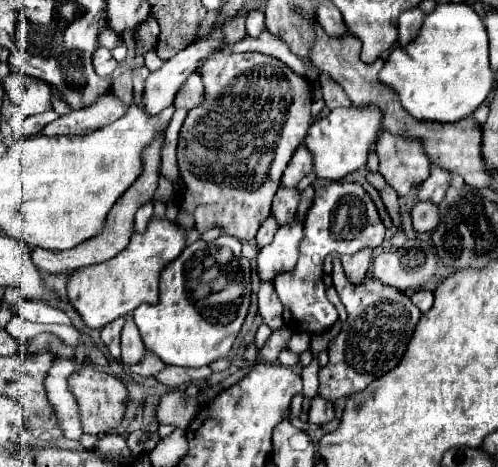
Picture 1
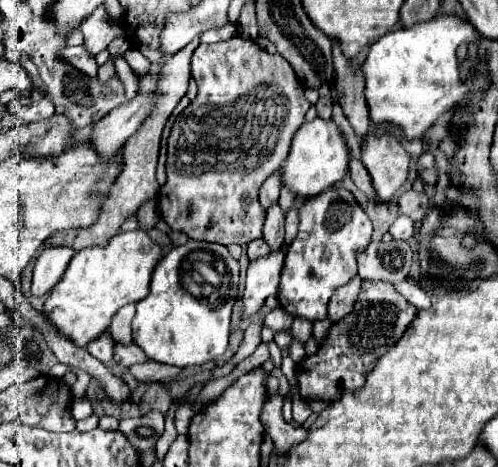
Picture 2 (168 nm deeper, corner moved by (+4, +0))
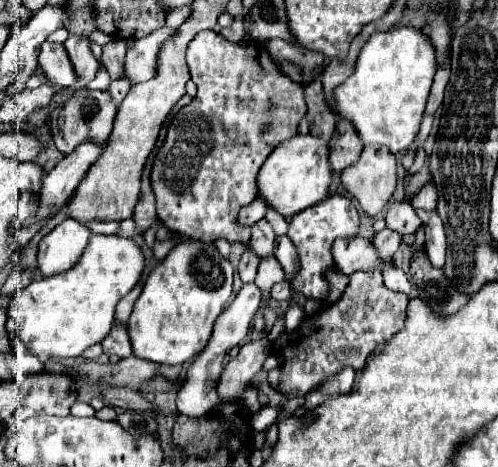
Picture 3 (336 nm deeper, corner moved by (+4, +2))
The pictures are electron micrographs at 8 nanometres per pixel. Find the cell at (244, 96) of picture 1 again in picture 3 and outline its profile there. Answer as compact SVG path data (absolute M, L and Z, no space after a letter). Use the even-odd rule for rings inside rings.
M204 30L200 32L190 44L188 44L188 68L190 68L190 76L192 80L196 82L198 86L198 94L194 96L194 100L184 106L176 116L174 120L170 122L170 128L168 128L168 134L166 134L166 140L164 140L164 146L158 150L156 158L154 158L154 164L152 164L152 188L154 188L154 194L156 194L156 212L158 212L158 218L160 222L172 230L172 232L178 232L178 234L184 234L186 238L192 238L192 240L202 240L202 242L216 242L220 238L228 240L228 242L240 242L240 244L248 244L250 242L250 228L242 228L238 224L238 210L246 204L250 204L256 196L258 196L258 184L256 184L256 176L260 172L260 166L264 164L264 160L268 158L268 154L278 146L282 144L284 140L292 138L298 134L298 122L300 118L306 114L306 102L304 102L304 88L302 84L290 80L288 76L282 74L282 70L272 62L272 58L268 56L268 52L260 46L260 44L240 44L240 42L230 42L226 40L222 34L216 34L214 30Z

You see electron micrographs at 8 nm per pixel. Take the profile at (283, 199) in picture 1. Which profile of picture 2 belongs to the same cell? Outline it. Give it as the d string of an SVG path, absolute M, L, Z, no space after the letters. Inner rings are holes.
M278 204L270 206L270 210L266 212L266 222L264 222L262 238L270 246L272 252L280 250L282 244L284 244L284 214L282 214Z

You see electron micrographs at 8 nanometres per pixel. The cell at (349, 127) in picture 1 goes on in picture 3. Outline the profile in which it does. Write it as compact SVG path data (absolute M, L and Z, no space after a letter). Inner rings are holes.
M296 134L294 138L274 148L274 152L266 158L258 174L258 190L272 208L276 208L284 218L290 218L300 210L322 202L328 196L328 188L332 182L332 168L328 158L328 140L322 140L322 136Z

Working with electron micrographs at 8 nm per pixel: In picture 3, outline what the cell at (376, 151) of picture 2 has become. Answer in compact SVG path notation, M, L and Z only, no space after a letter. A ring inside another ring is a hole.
M366 146L358 164L352 164L342 172L342 184L368 216L376 216L396 190L396 156L388 152L388 148L374 150Z

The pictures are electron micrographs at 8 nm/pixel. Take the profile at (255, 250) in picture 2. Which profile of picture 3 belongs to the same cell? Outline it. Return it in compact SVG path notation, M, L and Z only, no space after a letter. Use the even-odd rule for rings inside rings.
M246 248L246 252L242 254L242 260L240 260L240 266L238 266L238 272L240 272L240 278L244 284L254 282L258 264L260 264L258 256L254 256L254 252L250 252L250 248Z

